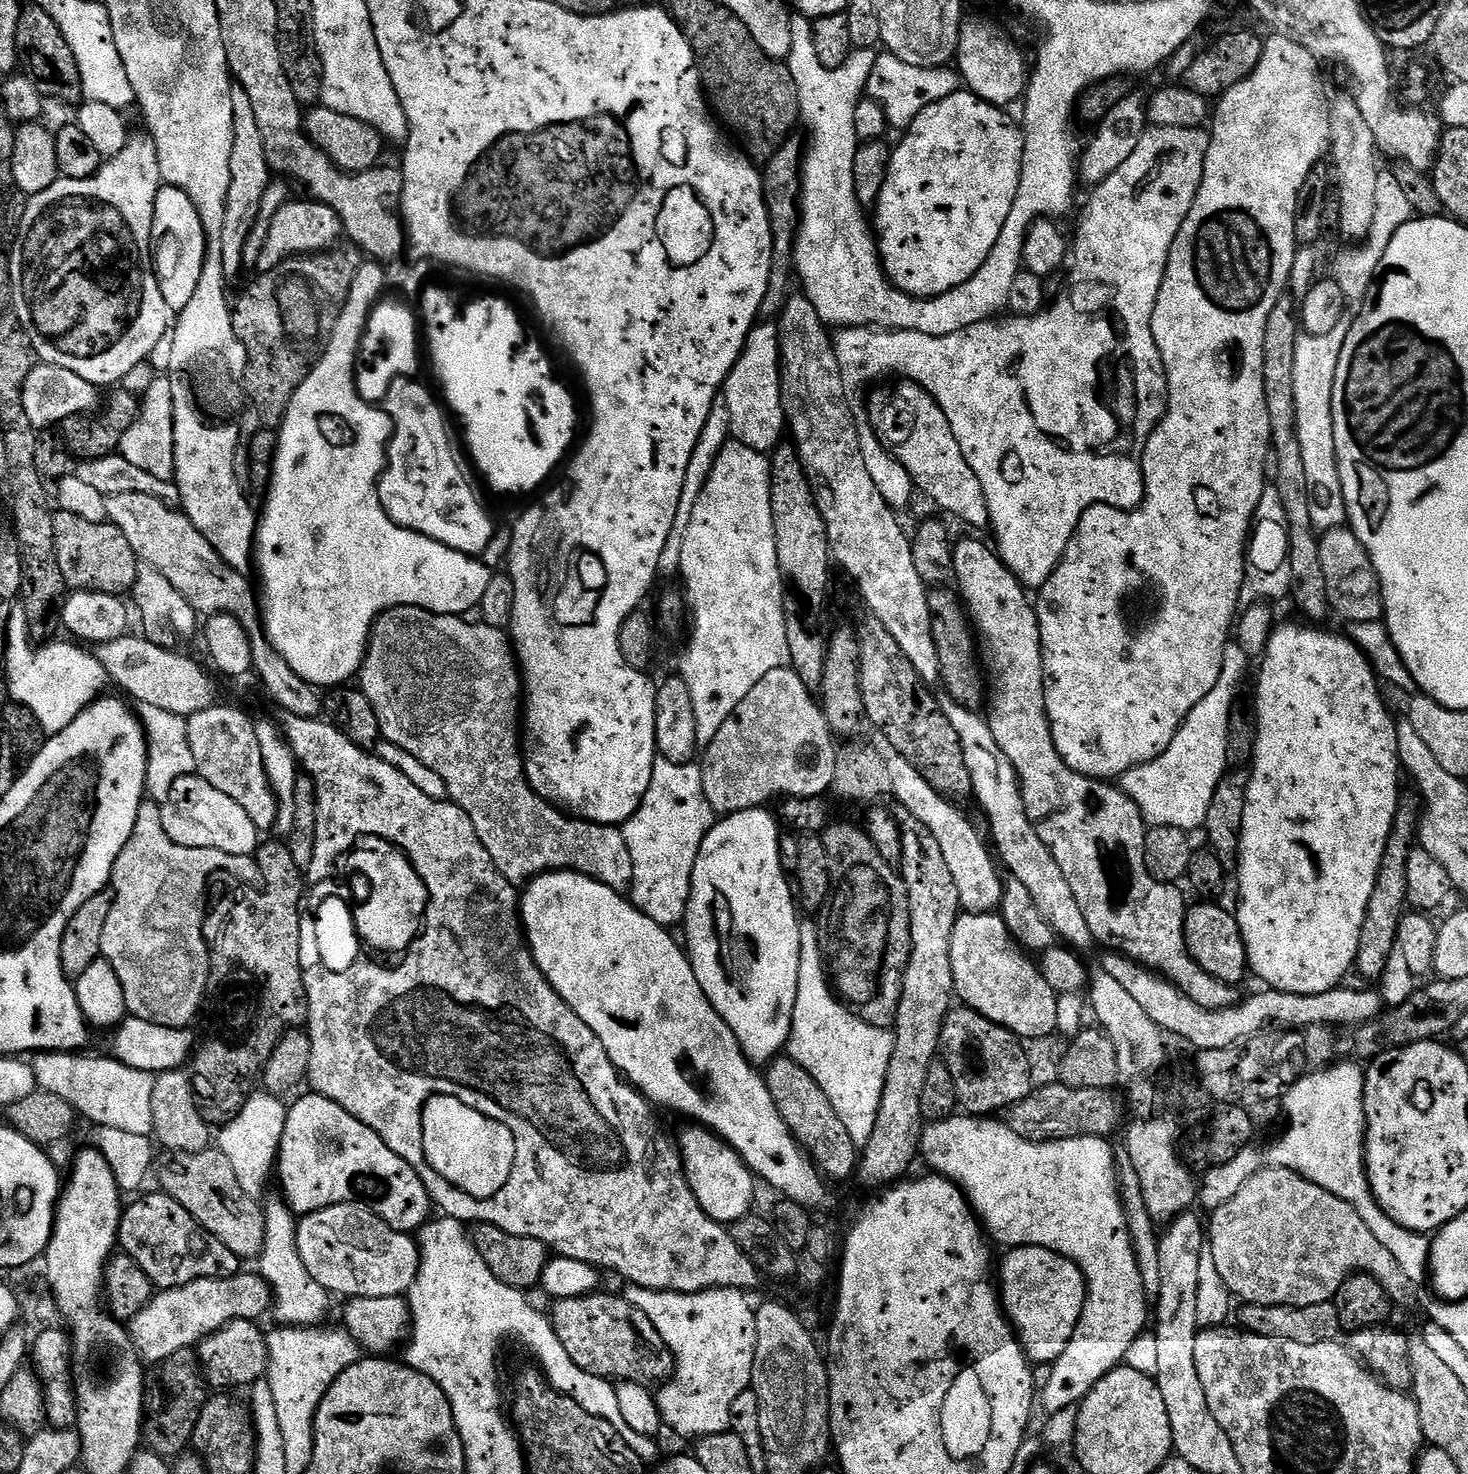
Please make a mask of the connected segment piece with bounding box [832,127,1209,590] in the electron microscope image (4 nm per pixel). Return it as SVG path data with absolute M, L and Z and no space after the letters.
M1149 127L1144 133L1142 142L1138 142L1138 150L1134 150L1134 154L1130 154L1130 158L1126 158L1126 162L1122 162L1122 166L1118 166L1118 170L1114 170L1110 178L1106 178L1091 189L1092 197L1080 212L1076 240L1074 236L1074 255L1070 260L1072 273L1070 271L1067 273L1064 292L1036 315L1008 314L1005 315L1007 316L1005 320L993 318L978 322L977 325L968 326L945 337L931 337L929 334L915 333L913 330L889 332L878 328L842 328L835 333L832 349L836 351L842 382L848 394L860 392L864 387L867 389L873 382L883 381L880 380L883 376L892 376L897 372L905 381L922 385L936 399L938 406L942 406L942 414L946 414L950 430L954 430L954 438L958 438L958 446L962 448L966 462L970 462L970 470L974 470L974 474L978 474L978 482L982 482L982 494L986 494L990 532L996 535L995 551L1005 566L1020 579L1025 589L1040 589L1048 581L1050 574L1054 574L1087 508L1095 504L1105 504L1131 510L1137 508L1144 500L1142 454L1150 434L1164 416L1168 402L1168 378L1164 374L1164 363L1158 354L1158 346L1154 342L1152 333L1154 302L1158 302L1158 290L1166 274L1170 246L1174 246L1174 238L1186 214L1190 214L1190 206L1200 189L1208 138L1209 133L1204 128Z

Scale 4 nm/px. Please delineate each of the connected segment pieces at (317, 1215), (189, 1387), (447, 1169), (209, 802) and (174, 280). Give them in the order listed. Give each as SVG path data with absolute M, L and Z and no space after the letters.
M335 1204L317 1212L309 1212L299 1217L296 1224L298 1254L303 1265L310 1272L310 1278L318 1282L329 1294L337 1297L390 1298L404 1296L412 1289L420 1265L420 1249L417 1241L409 1233L394 1230L366 1204Z
M190 1348L178 1350L178 1354L163 1360L153 1372L156 1373L153 1376L151 1373L147 1377L144 1389L144 1414L146 1419L144 1421L143 1439L146 1441L147 1447L155 1452L157 1456L176 1458L191 1445L198 1418L210 1399L210 1389L201 1369L198 1367L197 1353Z
M435 1100L434 1110L436 1110L436 1120L426 1118L422 1122L422 1152L428 1162L430 1172L442 1172L438 1178L446 1178L446 1184L468 1196L474 1202L484 1200L488 1204L490 1200L494 1202L508 1186L510 1186L510 1168L512 1168L512 1138L508 1130L498 1126L492 1120L484 1120L478 1114L470 1112L462 1104L454 1100Z
M197 774L183 776L174 782L170 798L160 804L160 817L166 834L178 842L178 846L222 850L235 856L255 856L262 843L262 832L250 820L246 810Z
M163 185L155 199L152 223L153 268L162 298L171 313L179 314L186 308L201 278L207 252L207 236L190 198L177 187Z

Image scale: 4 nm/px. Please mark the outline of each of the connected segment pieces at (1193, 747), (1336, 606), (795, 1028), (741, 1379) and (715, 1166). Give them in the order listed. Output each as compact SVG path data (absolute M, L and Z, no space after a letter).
M1229 643L1222 658L1222 674L1218 674L1218 682L1214 682L1214 690L1210 690L1210 694L1206 694L1206 698L1202 698L1202 702L1198 702L1194 710L1190 710L1178 734L1174 734L1174 742L1170 742L1168 749L1158 758L1151 760L1149 764L1139 764L1138 767L1131 768L1119 777L1118 787L1140 807L1140 813L1149 825L1178 827L1187 834L1194 833L1195 828L1196 831L1203 829L1206 822L1206 810L1210 810L1210 798L1214 798L1214 790L1229 767L1226 754L1226 730L1230 722L1232 705L1241 695L1240 683L1248 672L1248 663L1250 663L1250 657L1247 652L1243 652L1239 643Z
M1351 527L1335 528L1319 537L1322 571L1326 577L1326 594L1328 606L1348 624L1374 622L1384 614L1384 595L1380 589L1380 579L1374 570L1370 554L1358 542Z
M801 931L798 994L794 1002L792 1033L788 1039L786 1052L794 1062L798 1062L798 1066L807 1070L810 1078L818 1082L818 1086L822 1086L826 1098L830 1098L830 1106L834 1106L834 1114L842 1118L842 1126L846 1126L846 1134L850 1134L850 1142L854 1142L858 1150L863 1150L866 1142L870 1142L870 1134L874 1134L874 1122L878 1118L878 1106L882 1102L884 1079L890 1066L890 1054L894 1054L895 1041L896 1037L889 1029L875 1028L862 1022L851 1008L837 999L826 975L819 935L815 931Z
M629 1287L626 1292L627 1300L638 1310L642 1310L642 1314L646 1314L646 1318L650 1318L650 1322L654 1322L654 1330L658 1330L658 1334L662 1334L662 1338L666 1342L666 1346L672 1352L674 1361L674 1371L671 1380L667 1381L659 1389L656 1396L656 1404L660 1407L660 1418L665 1425L668 1424L680 1436L692 1436L691 1438L699 1438L702 1436L713 1436L719 1432L729 1431L730 1408L734 1398L738 1394L742 1394L750 1388L752 1382L752 1371L754 1370L754 1350L756 1349L756 1314L753 1305L748 1305L748 1300L743 1291L739 1288L711 1288L705 1292L695 1292L694 1294L682 1294L681 1292L659 1292L658 1290L650 1290L649 1288Z
M688 1126L678 1139L678 1151L684 1163L684 1173L690 1182L690 1190L694 1190L698 1206L702 1206L710 1218L730 1226L753 1211L752 1199L756 1196L757 1177L744 1165L744 1159L716 1133L709 1132L703 1126Z

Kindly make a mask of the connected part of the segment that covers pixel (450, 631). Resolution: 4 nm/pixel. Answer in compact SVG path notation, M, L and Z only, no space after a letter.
M414 606L388 608L381 616L376 617L376 623L372 626L372 634L368 638L368 652L364 655L364 664L358 673L358 687L366 694L366 698L370 698L370 706L374 706L374 714L378 714L381 737L387 743L414 754L414 758L418 758L418 762L422 762L422 766L430 766L430 770L434 770L434 774L438 774L438 778L442 778L446 782L448 800L457 804L470 818L470 822L474 822L474 830L478 834L482 846L486 846L494 866L514 886L527 885L528 881L535 876L540 876L543 872L567 870L581 872L584 876L594 878L617 890L631 889L634 866L630 862L630 850L626 850L626 838L623 831L611 824L592 824L588 820L573 818L556 805L543 800L530 786L524 773L522 751L522 677L516 662L514 645L501 629L491 628L483 622L471 624L468 618L439 616L426 611L425 608L415 608Z

